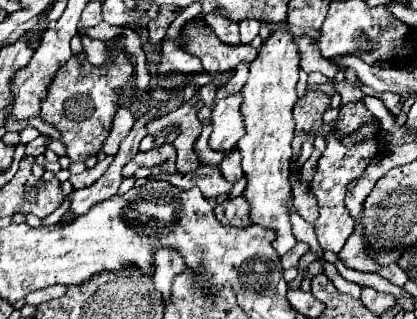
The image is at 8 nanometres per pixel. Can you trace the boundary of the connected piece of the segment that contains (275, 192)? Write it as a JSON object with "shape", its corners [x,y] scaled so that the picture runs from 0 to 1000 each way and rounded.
{"shape":[[[693,69],[659,75],[659,94],[645,107],[645,119],[626,138],[616,182],[597,207],[597,245],[592,263],[578,282],[583,326],[578,326],[578,364],[588,389],[588,426],[568,445],[568,464],[578,470],[578,527],[583,552],[592,564],[583,621],[597,633],[597,683],[607,702],[635,708],[659,721],[664,746],[655,752],[655,777],[669,803],[693,790],[712,746],[703,740],[698,715],[698,671],[693,671],[693,633],[703,621],[698,608],[698,571],[693,571],[693,527],[698,527],[698,439],[707,414],[703,382],[703,326],[712,313],[712,232],[717,232],[717,150],[703,125],[703,107],[693,100]]]}

